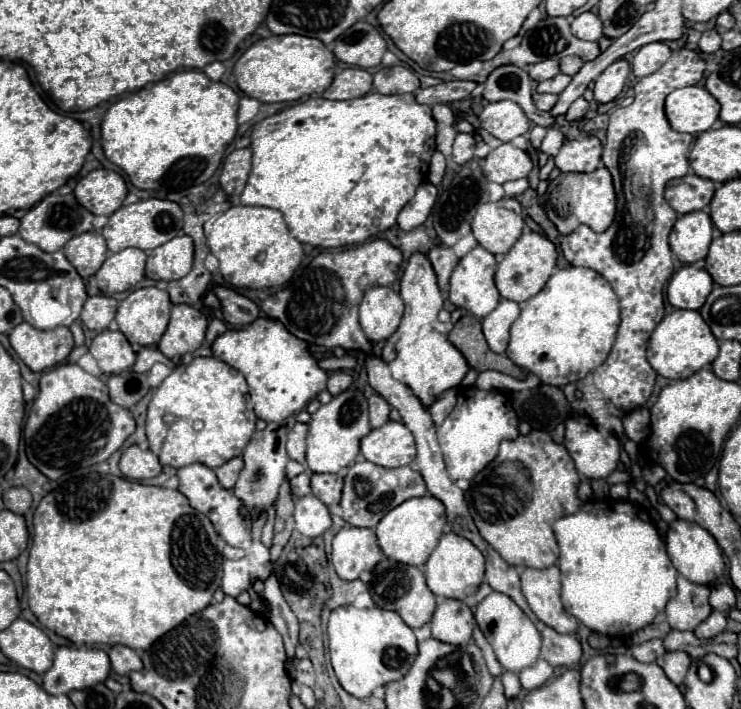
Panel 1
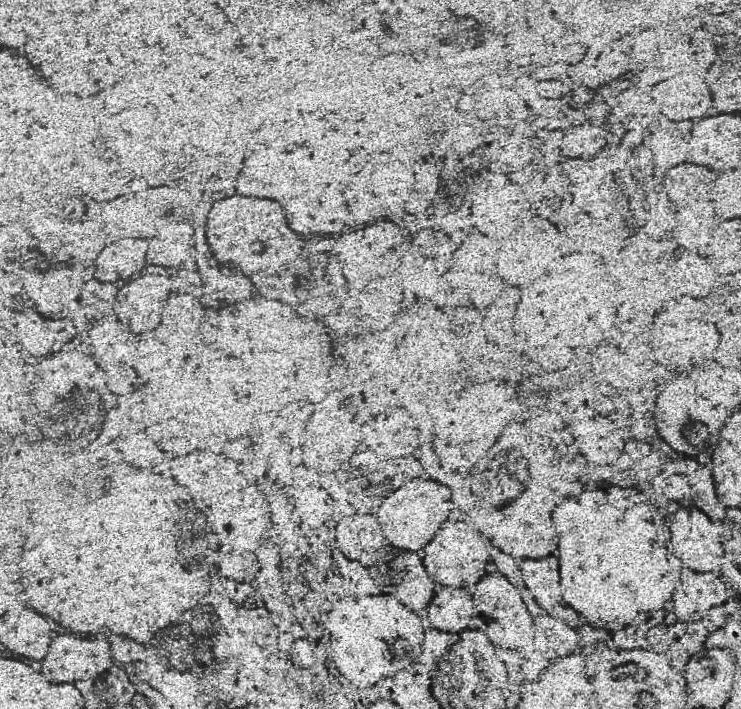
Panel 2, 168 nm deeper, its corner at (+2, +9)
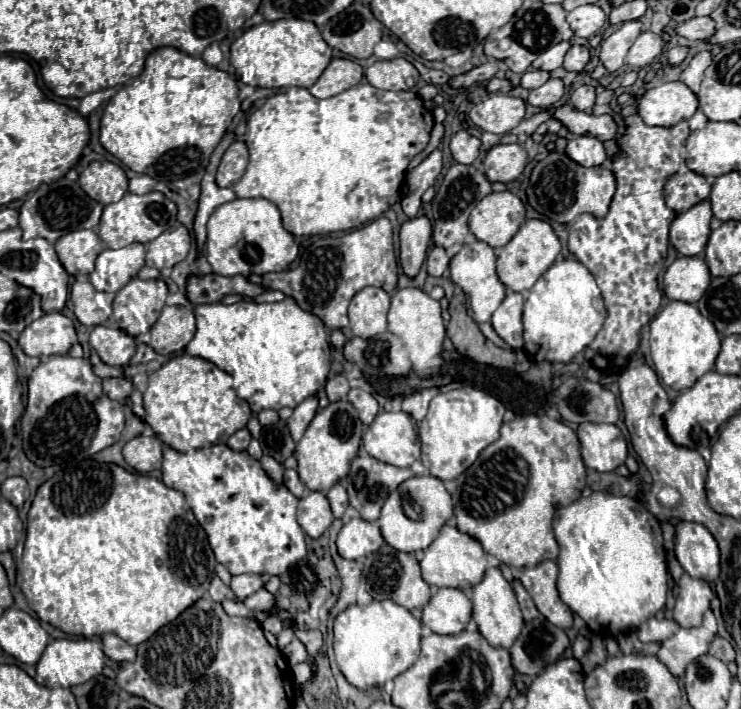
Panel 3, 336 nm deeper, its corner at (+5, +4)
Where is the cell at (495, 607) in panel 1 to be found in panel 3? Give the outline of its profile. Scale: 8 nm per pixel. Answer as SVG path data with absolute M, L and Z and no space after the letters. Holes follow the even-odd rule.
M490 567L484 575L484 579L474 587L474 611L472 611L472 619L478 625L478 631L486 637L486 641L492 647L502 647L502 649L510 649L514 645L514 641L518 639L518 635L522 633L524 627L524 619L516 601L516 595L510 587L510 583L502 577L498 567Z

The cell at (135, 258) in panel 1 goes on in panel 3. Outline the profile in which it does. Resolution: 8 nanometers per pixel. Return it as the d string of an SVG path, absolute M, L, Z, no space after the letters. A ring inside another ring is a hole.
M132 243L122 249L104 249L96 259L96 269L90 275L90 283L96 291L112 291L122 289L144 265L146 249L142 243Z

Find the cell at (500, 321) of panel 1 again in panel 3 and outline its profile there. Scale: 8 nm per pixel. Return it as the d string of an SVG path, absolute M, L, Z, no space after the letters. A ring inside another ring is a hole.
M510 291L492 315L494 331L514 351L522 349L522 307L524 307L524 297L520 293Z

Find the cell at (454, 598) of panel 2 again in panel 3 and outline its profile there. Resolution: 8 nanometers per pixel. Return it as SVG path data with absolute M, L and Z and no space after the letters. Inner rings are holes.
M438 589L430 603L422 609L422 625L430 627L432 633L440 633L440 635L456 635L460 631L466 629L468 621L472 615L472 601L460 591L460 589Z

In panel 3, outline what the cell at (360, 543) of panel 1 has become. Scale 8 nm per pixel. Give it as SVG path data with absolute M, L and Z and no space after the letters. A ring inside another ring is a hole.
M364 519L348 521L340 529L338 539L336 539L340 557L352 559L352 561L378 551L382 543L384 543L384 539L380 535L380 527L370 521L364 521Z

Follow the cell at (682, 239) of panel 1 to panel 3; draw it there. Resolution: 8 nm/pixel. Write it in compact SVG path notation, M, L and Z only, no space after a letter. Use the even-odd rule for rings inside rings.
M702 201L686 213L676 215L670 225L670 243L682 255L702 255L710 237L710 219L712 209L708 201Z

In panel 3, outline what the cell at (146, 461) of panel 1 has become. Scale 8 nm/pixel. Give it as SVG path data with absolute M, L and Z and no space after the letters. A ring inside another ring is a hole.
M154 435L134 437L124 445L126 463L138 473L150 473L162 467L162 443Z

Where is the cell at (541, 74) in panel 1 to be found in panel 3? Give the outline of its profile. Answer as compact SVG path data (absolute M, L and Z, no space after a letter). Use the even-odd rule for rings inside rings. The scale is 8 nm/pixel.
M562 41L562 43L558 43L558 45L546 49L544 53L540 53L540 55L536 57L536 61L532 63L532 67L534 67L534 69L542 69L542 71L556 71L556 69L560 69L560 67L562 67L562 59L564 59L568 47L570 47L570 43Z

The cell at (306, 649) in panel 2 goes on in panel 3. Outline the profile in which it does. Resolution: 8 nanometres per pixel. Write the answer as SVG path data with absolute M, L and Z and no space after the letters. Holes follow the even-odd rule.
M292 639L292 643L286 645L286 647L282 649L282 655L284 655L284 659L286 659L290 665L296 665L296 663L304 663L304 661L308 661L306 647L304 647L298 639Z

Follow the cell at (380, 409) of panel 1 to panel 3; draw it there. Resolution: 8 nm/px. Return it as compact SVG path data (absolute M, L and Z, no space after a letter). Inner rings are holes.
M350 389L348 393L348 401L356 407L360 419L364 425L370 425L374 421L374 417L378 415L378 401L374 399L372 393L364 391L364 389Z

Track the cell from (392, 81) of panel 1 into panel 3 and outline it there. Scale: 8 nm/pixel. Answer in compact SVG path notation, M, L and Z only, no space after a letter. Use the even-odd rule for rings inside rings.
M398 57L390 61L376 61L374 65L370 65L366 69L366 79L370 85L382 91L404 91L412 89L420 81L420 75L412 63Z

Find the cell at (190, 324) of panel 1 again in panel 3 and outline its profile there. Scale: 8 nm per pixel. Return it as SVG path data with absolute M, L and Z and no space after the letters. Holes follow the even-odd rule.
M164 307L150 329L150 347L160 355L180 353L194 337L196 319L190 307Z

